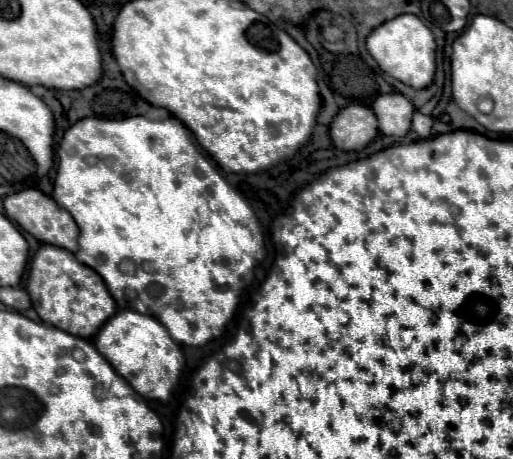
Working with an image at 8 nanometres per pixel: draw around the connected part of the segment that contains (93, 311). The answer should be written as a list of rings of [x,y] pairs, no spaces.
[[[42,244],[34,254],[26,290],[32,298],[34,310],[44,322],[84,340],[98,334],[100,326],[104,326],[104,322],[116,314],[116,302],[110,296],[104,280],[92,268],[80,264],[72,252],[52,244]]]

